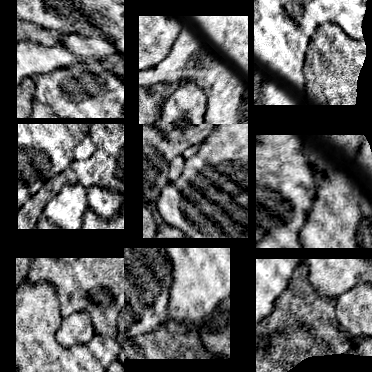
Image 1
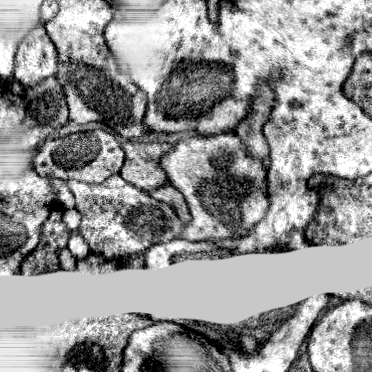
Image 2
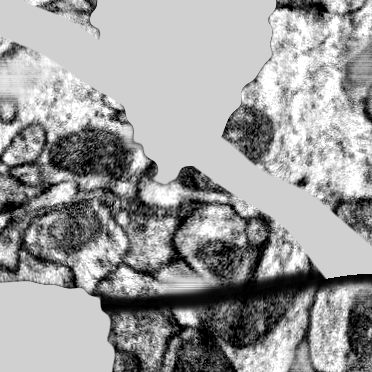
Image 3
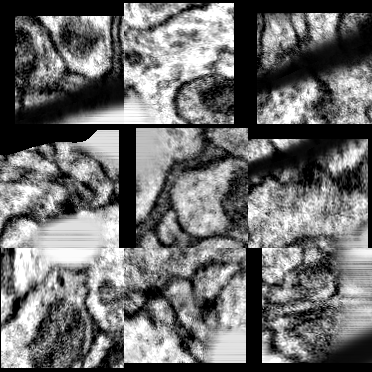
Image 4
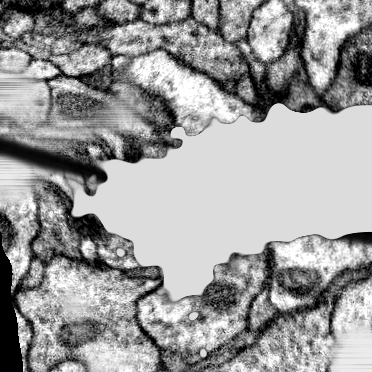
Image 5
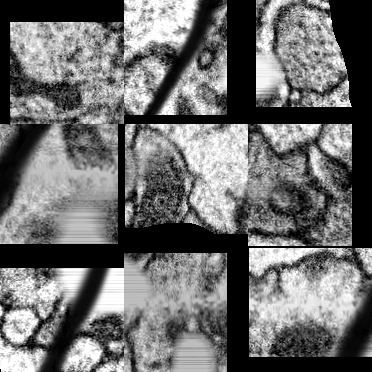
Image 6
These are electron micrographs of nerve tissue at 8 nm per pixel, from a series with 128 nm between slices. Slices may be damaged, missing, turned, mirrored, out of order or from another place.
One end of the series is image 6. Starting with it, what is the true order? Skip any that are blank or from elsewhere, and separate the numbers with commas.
6, 1, 3, 2, 4, 5

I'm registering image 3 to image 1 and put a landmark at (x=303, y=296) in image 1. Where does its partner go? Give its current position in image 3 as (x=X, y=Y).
(x=312, y=362)

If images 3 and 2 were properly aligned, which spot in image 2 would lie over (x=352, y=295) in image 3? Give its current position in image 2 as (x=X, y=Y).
(x=354, y=307)

